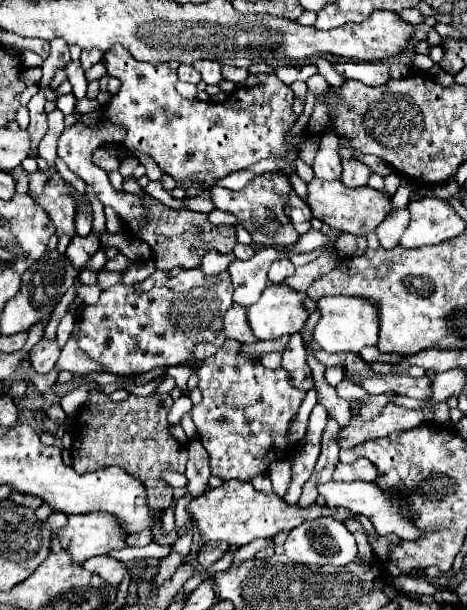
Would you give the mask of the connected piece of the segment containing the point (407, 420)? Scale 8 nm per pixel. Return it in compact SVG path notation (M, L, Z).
M358 399L350 401L350 423L348 427L340 427L338 445L340 449L352 449L368 439L388 437L394 431L406 431L422 425L422 413L418 409L404 409L394 403L388 403L380 415L372 419L362 419L358 415L360 403Z

